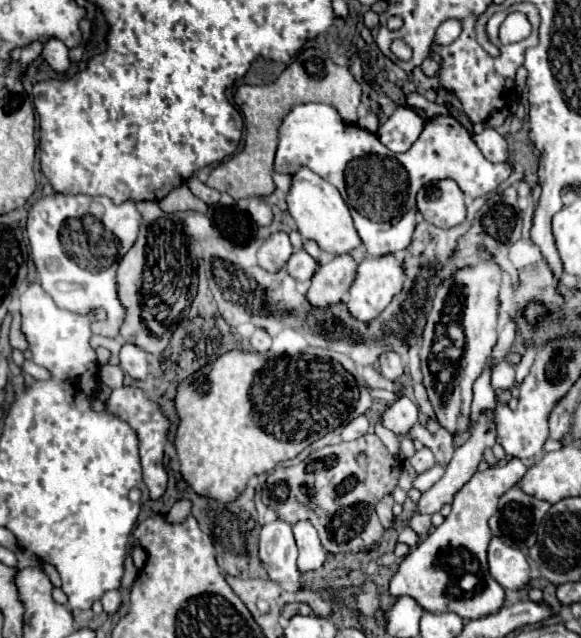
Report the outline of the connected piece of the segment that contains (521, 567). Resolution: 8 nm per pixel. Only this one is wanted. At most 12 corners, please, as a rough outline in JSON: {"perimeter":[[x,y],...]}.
{"perimeter":[[490,542],[492,578],[504,590],[522,590],[530,566],[518,548]]}

